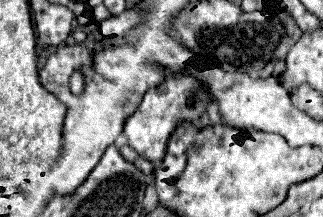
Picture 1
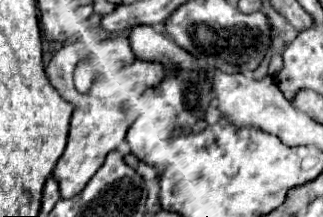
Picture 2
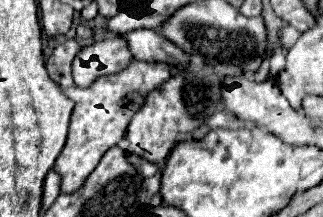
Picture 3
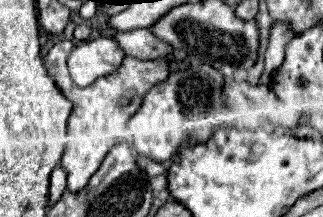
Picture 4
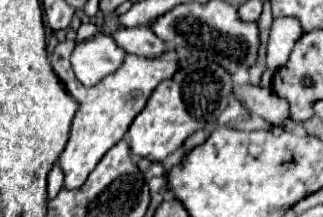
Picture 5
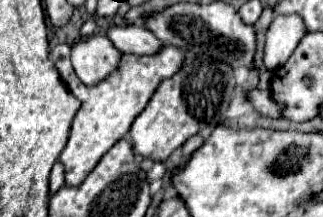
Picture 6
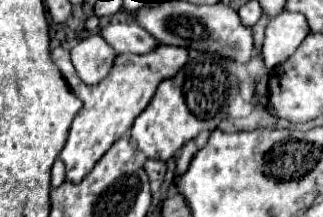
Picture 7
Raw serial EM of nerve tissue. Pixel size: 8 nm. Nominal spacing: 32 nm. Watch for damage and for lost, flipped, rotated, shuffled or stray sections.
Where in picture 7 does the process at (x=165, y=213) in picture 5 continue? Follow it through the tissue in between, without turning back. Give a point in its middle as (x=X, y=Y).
(x=176, y=214)

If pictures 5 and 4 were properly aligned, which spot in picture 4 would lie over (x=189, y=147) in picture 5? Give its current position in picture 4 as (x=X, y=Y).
(x=193, y=146)

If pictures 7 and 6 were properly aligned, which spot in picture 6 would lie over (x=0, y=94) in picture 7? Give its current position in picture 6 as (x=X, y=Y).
(x=0, y=94)

